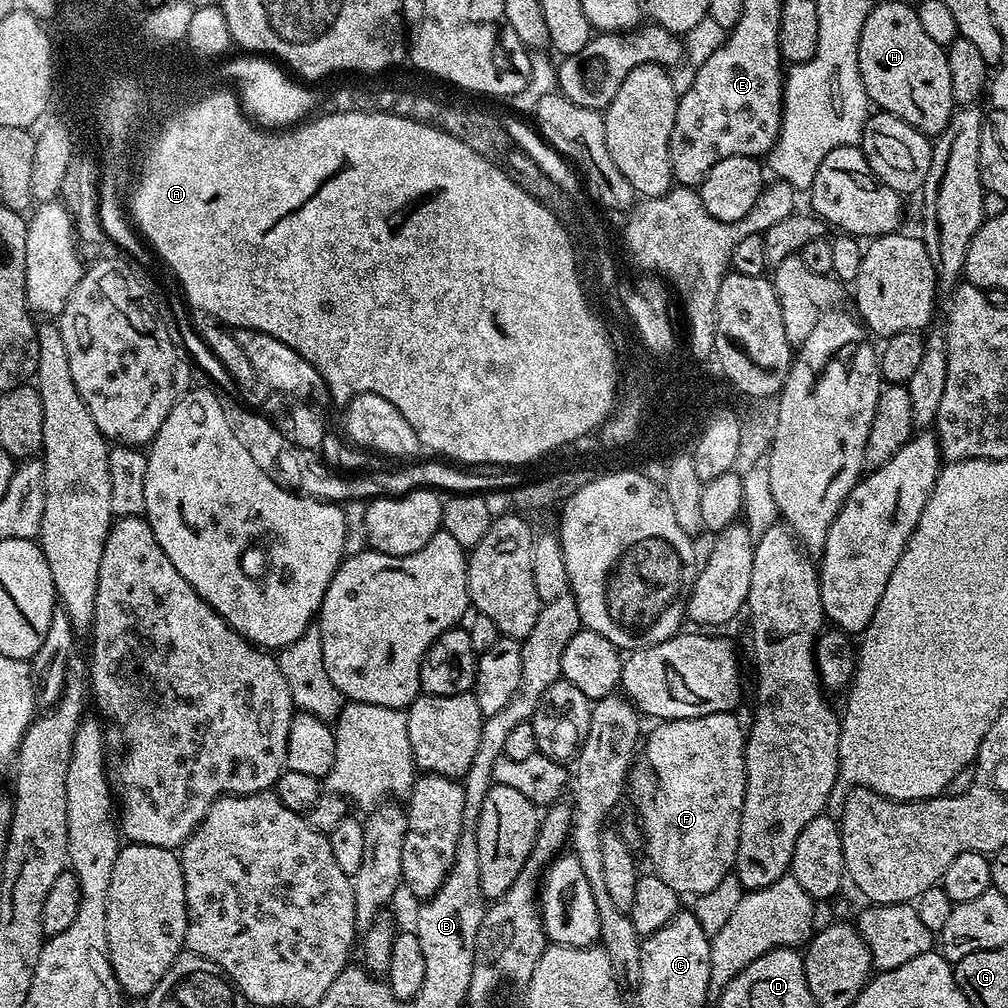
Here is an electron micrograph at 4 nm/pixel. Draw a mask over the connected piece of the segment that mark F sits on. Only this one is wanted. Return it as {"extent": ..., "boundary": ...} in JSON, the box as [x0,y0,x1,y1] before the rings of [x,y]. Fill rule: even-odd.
{"extent":[636,712,746,896],"boundary":[[[719,712],[718,714],[706,714],[702,718],[686,718],[685,720],[669,720],[655,725],[656,729],[652,733],[647,733],[642,744],[642,756],[648,763],[648,768],[652,771],[652,789],[648,796],[640,796],[636,800],[636,808],[640,811],[640,828],[644,831],[644,852],[648,855],[648,860],[652,863],[651,871],[666,886],[670,886],[674,891],[688,896],[704,896],[707,892],[712,892],[724,879],[729,879],[730,873],[736,866],[736,855],[738,854],[738,838],[740,837],[740,823],[742,822],[742,806],[744,805],[744,795],[746,794],[746,770],[744,769],[744,741],[746,739],[745,729],[740,728],[740,720],[732,712]]]}

